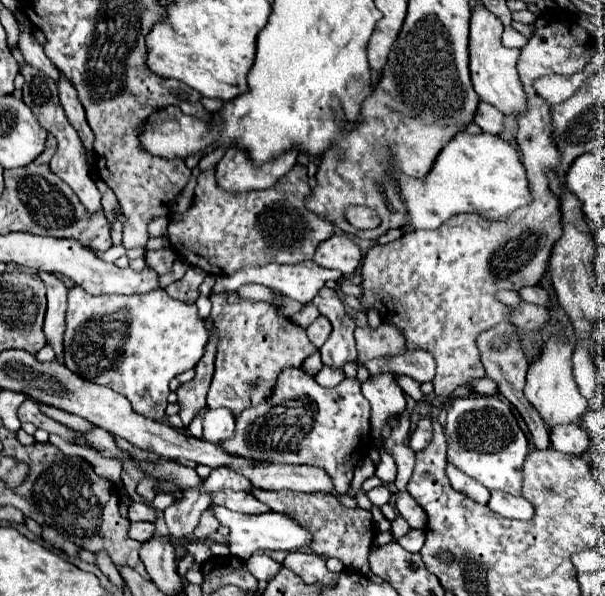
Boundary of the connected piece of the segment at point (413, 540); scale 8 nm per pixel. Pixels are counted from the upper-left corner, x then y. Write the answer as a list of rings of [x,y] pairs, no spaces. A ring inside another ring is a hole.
[[[412,529],[408,535],[400,537],[398,543],[400,543],[404,549],[410,549],[412,553],[416,553],[416,551],[420,551],[422,545],[424,545],[424,531],[422,531],[422,529],[416,529],[416,531]]]

